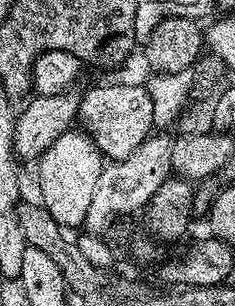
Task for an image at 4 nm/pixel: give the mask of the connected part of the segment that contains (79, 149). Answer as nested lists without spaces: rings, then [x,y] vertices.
[[[74,128],[69,130],[47,152],[36,159],[37,186],[41,189],[40,205],[47,212],[51,212],[54,220],[64,228],[71,226],[84,227],[87,208],[91,208],[91,200],[95,197],[95,188],[101,179],[103,169],[103,155],[92,138],[84,129]]]

